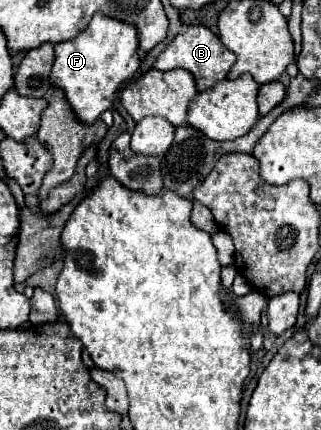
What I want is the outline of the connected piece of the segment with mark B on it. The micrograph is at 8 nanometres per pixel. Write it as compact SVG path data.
M187 25L181 29L181 33L159 53L155 59L155 69L159 71L171 71L175 67L187 69L195 77L195 85L199 91L205 91L213 87L217 81L223 81L235 63L235 55L225 49L225 45L219 41L217 35L213 35L207 27L203 25Z

